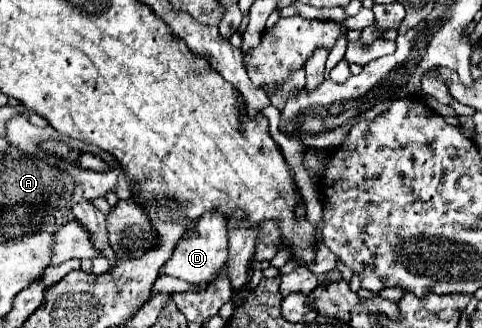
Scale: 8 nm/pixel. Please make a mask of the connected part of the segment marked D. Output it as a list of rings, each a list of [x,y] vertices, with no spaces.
[[[202,214],[200,222],[196,222],[196,230],[192,234],[188,234],[188,238],[176,246],[174,254],[164,264],[162,274],[182,278],[194,286],[210,284],[220,274],[220,270],[224,268],[226,258],[228,258],[226,218],[220,218],[220,214]]]

